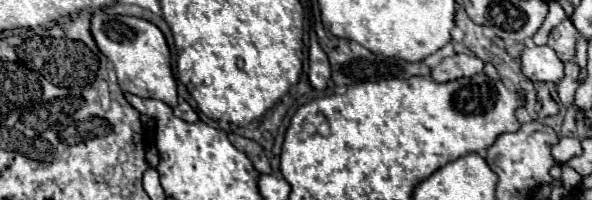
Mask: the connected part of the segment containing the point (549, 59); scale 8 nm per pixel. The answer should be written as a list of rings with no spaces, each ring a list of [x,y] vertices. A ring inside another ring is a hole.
[[[526,46],[520,54],[522,74],[532,82],[560,82],[564,64],[550,46]]]

